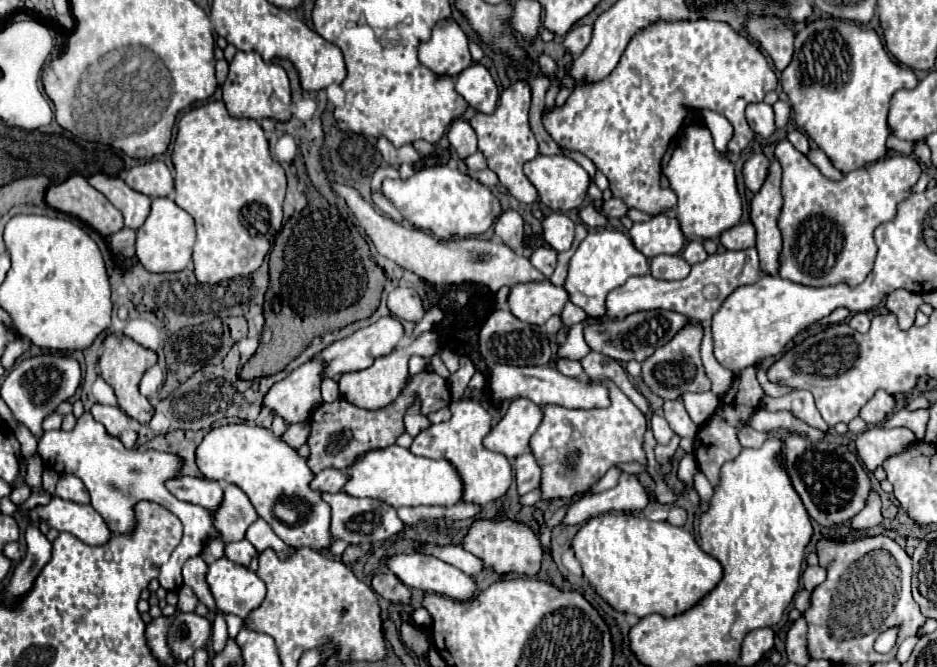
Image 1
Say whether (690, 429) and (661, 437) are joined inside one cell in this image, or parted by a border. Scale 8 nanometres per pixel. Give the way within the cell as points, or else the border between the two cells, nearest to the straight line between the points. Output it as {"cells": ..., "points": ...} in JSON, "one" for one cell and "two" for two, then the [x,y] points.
{"cells":"two","points":[[661,413],[664,416],[664,419],[669,423],[671,430],[673,430],[674,432],[674,435]]}

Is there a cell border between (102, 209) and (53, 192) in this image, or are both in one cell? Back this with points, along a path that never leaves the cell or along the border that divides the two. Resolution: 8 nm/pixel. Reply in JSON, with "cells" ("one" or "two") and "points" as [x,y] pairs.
{"cells":"one","points":[[86,204]]}

